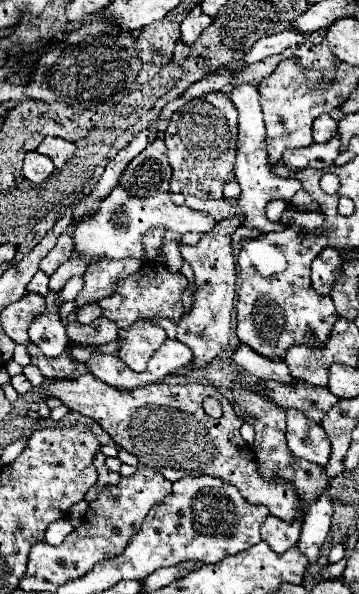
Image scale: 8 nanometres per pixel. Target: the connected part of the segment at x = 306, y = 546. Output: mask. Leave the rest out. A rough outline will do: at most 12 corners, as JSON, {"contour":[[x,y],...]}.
{"contour":[[329,494],[307,506],[297,550],[317,564],[331,528]]}

